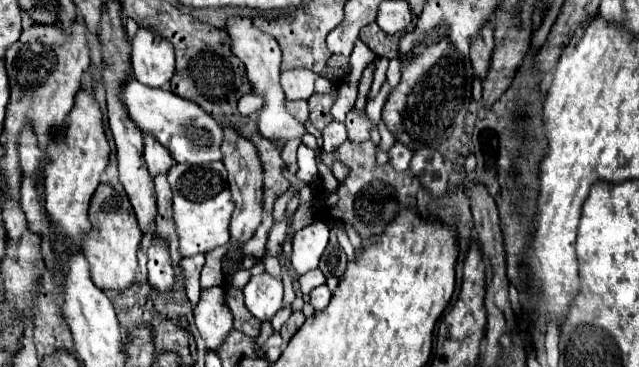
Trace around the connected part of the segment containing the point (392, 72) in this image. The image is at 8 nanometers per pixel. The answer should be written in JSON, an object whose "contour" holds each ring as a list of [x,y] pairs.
{"contour":[[[394,58],[389,62],[389,67],[386,72],[386,79],[392,88],[394,88],[400,82],[401,66],[400,59],[398,58]]]}

